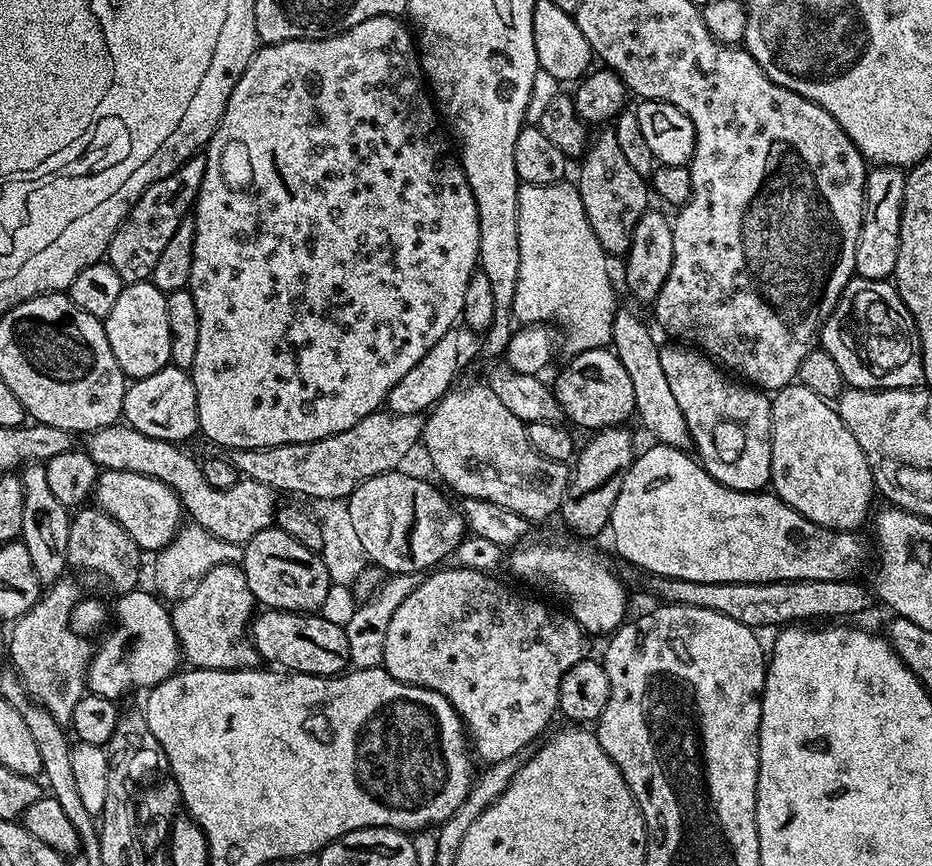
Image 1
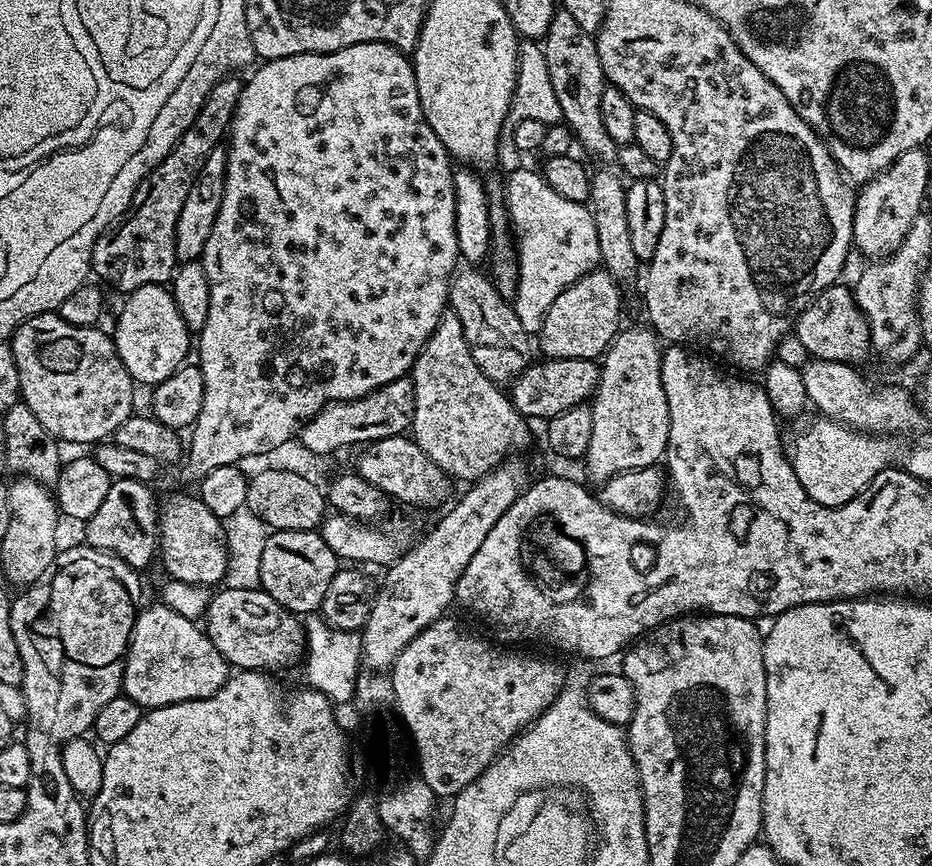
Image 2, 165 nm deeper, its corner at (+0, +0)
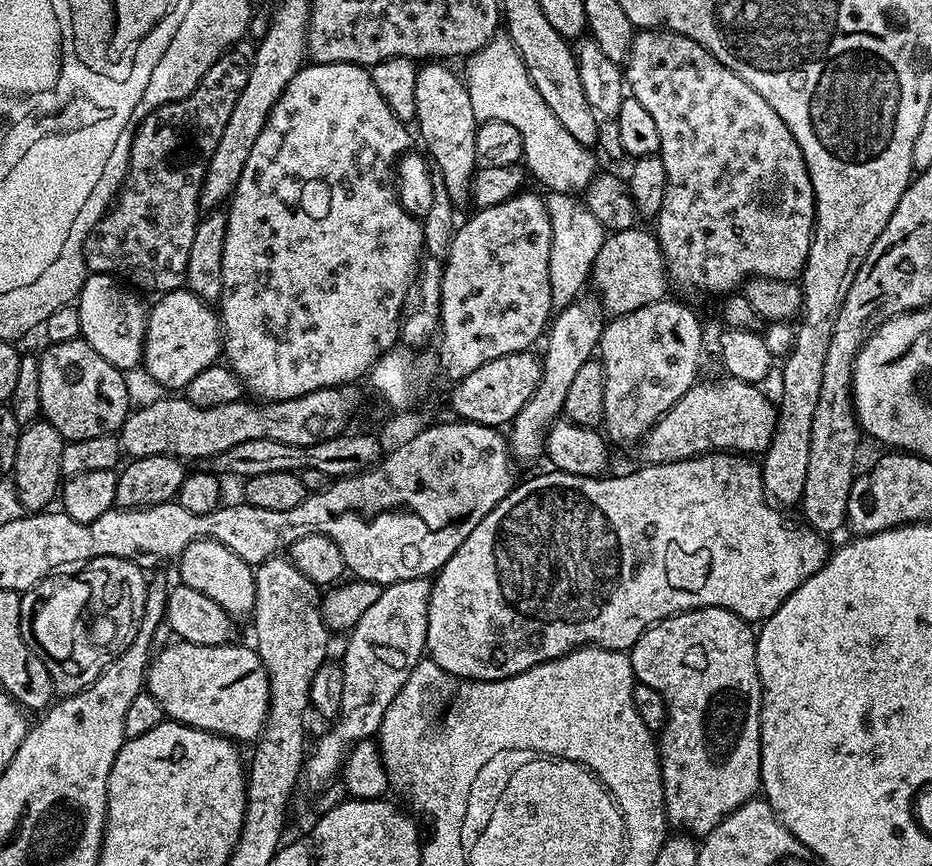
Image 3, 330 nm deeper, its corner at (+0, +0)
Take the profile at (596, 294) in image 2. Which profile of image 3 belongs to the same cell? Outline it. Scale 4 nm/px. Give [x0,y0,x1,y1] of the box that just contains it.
[591,226,669,317]

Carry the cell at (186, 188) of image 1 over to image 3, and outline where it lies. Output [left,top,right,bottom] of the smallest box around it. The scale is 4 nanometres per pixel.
[84,39,256,294]

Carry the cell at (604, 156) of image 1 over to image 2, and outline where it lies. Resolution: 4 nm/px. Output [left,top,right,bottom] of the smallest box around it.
[542,10,618,161]

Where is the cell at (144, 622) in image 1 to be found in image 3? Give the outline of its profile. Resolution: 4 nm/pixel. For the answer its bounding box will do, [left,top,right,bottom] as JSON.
[146,639,270,741]

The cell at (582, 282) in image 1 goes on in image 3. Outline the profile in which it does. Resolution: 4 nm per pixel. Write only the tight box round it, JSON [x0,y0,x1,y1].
[544,192,606,310]

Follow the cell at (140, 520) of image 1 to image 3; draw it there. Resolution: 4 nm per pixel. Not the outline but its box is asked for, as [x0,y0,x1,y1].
[178,540,256,618]

